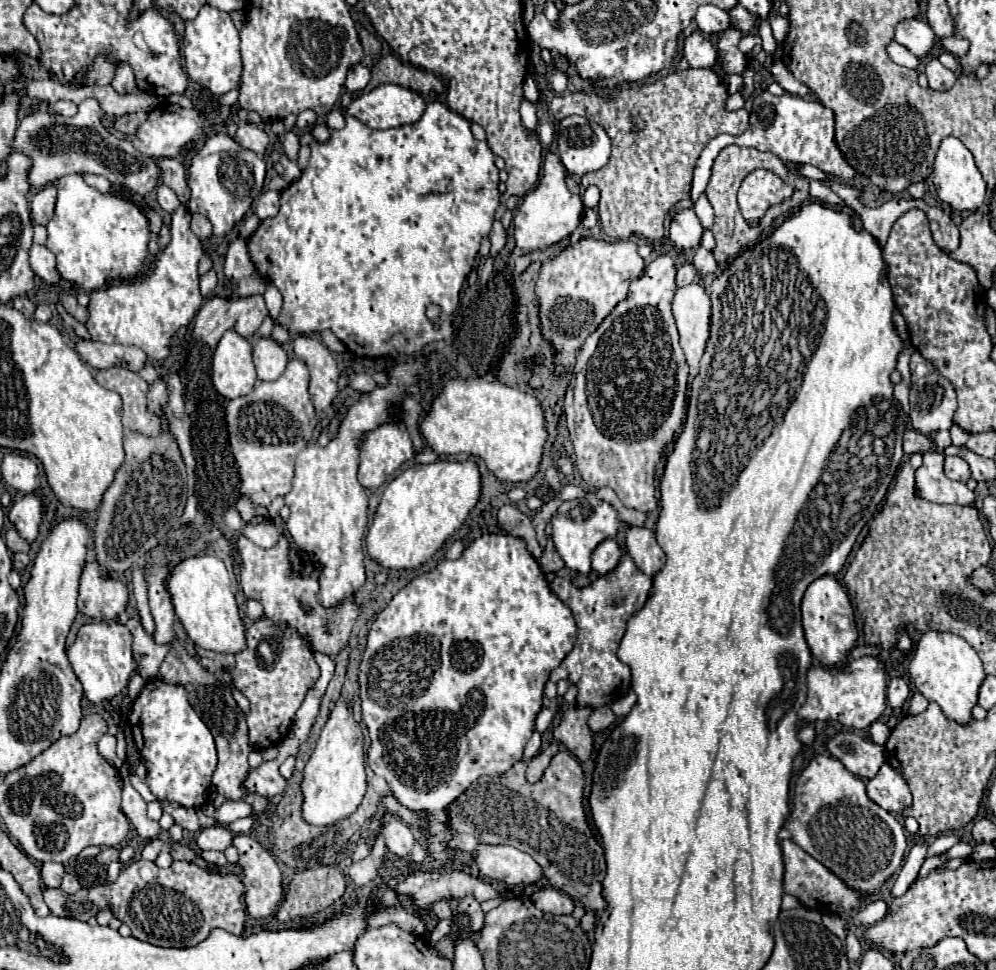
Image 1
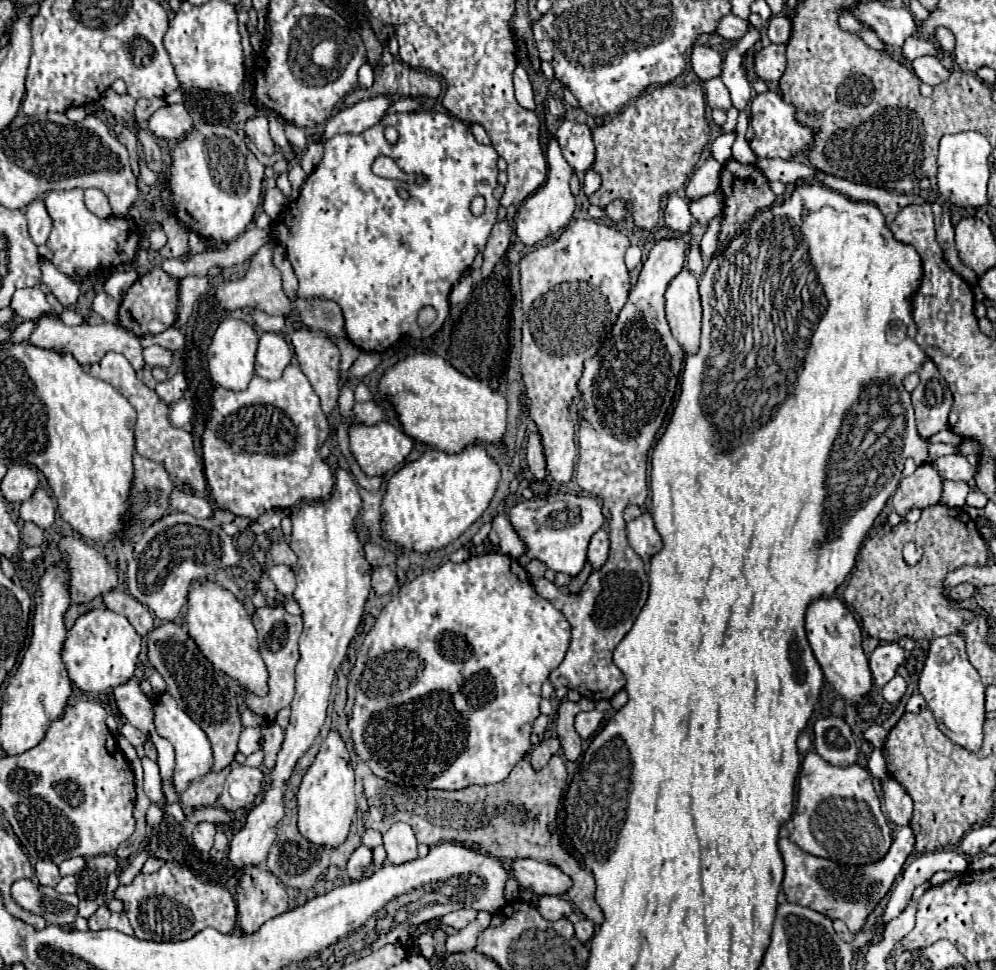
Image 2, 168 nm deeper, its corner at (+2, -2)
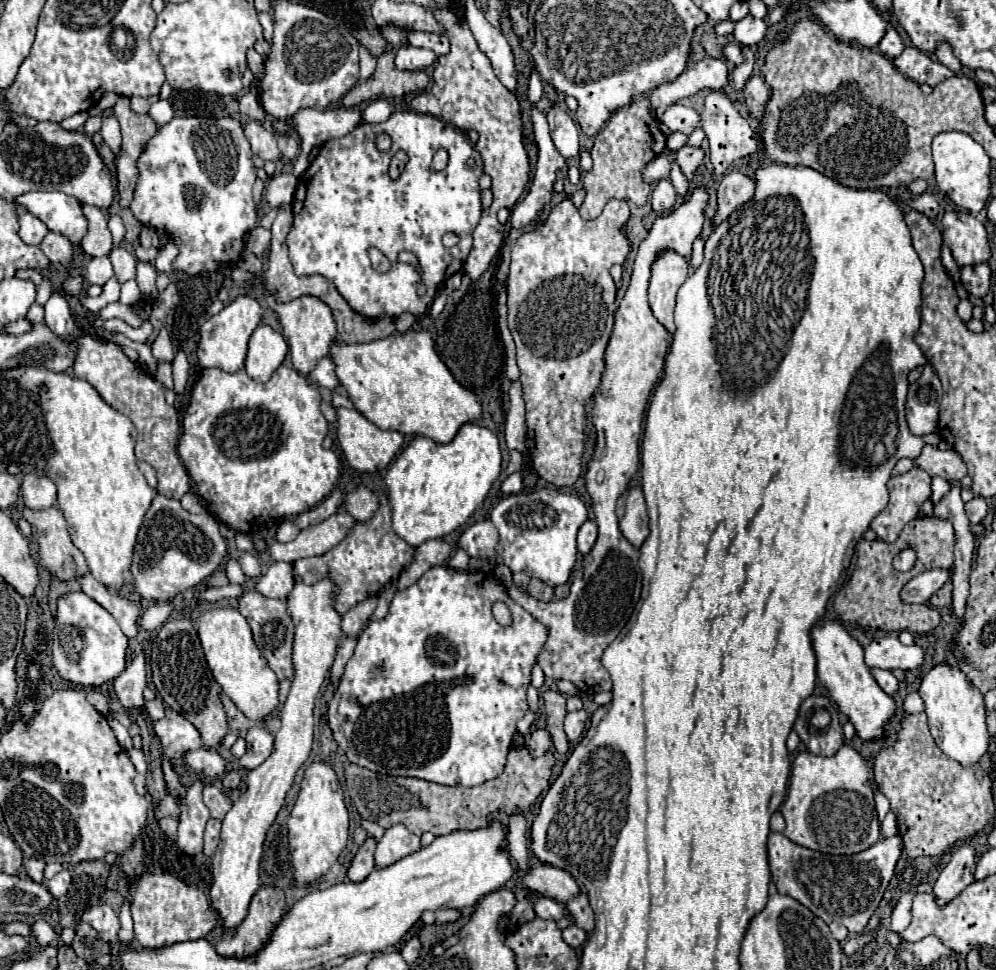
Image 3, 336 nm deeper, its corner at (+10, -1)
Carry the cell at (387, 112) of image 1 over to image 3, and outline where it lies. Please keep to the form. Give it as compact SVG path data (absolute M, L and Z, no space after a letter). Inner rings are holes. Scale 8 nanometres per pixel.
M302 109L296 113L294 123L296 123L296 131L302 137L302 153L296 159L296 171L294 175L300 175L302 167L306 169L308 161L304 163L308 151L314 145L322 145L330 139L338 139L344 137L352 131L352 127L356 127L362 119L362 113L358 109L324 109L324 111L316 111L316 109Z

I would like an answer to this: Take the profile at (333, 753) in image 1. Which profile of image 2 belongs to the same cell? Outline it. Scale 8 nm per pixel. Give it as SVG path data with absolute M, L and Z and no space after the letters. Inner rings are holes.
M330 732L322 742L314 764L302 778L298 790L298 830L300 834L318 848L338 848L356 816L356 794L354 794L354 768L348 764L348 750L338 732Z

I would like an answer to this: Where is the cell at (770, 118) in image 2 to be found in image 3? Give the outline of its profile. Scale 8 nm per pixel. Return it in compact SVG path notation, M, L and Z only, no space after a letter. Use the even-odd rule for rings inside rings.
M750 77L744 85L744 99L748 107L748 115L754 121L762 121L766 115L766 101L768 101L768 85L762 77Z

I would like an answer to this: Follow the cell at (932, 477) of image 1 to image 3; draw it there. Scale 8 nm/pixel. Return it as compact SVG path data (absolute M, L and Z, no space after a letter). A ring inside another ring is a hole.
M914 467L904 475L890 477L888 481L890 501L882 513L874 517L870 527L878 533L882 541L896 541L902 527L916 517L916 507L920 507L930 497L930 475Z

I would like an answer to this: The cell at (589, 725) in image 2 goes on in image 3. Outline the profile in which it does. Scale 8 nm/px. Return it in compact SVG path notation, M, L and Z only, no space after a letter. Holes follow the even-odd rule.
M584 709L580 711L574 711L574 713L568 713L566 719L564 719L564 729L566 729L566 737L570 741L576 741L582 737L584 733L584 727L586 727L586 721L588 721L588 715Z

